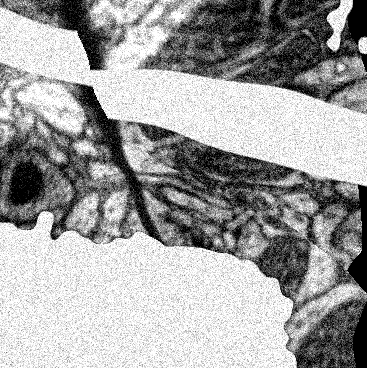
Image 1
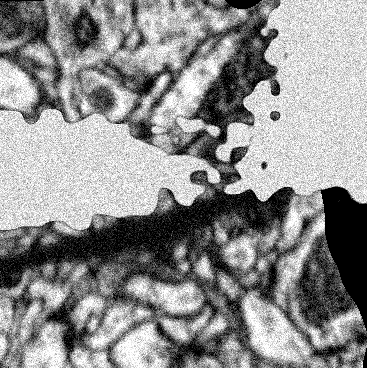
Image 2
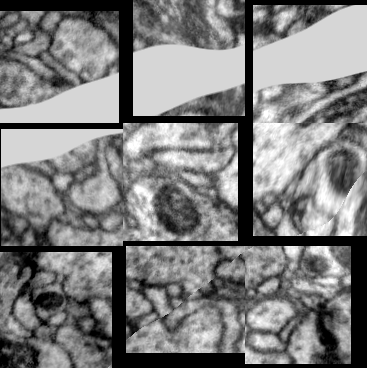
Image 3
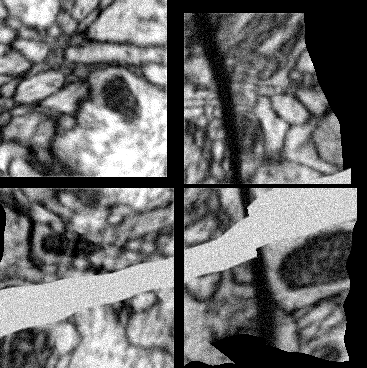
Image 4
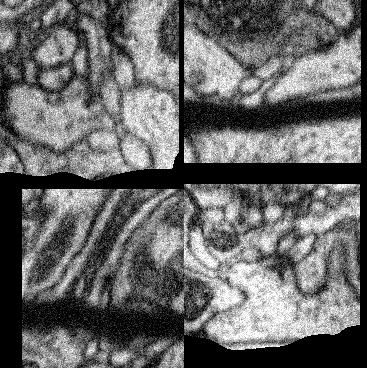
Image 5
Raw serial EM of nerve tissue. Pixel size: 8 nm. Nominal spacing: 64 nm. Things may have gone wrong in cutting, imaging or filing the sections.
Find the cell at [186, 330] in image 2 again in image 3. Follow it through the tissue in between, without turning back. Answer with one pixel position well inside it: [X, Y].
[263, 341]

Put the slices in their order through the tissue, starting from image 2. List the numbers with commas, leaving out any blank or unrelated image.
2, 1, 4, 5, 3

